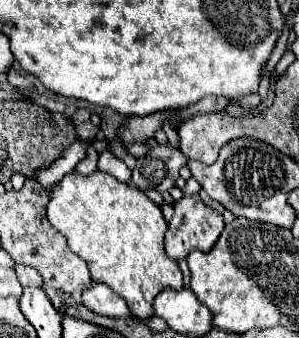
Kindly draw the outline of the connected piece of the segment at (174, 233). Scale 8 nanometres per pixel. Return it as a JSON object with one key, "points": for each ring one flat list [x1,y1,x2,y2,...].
{"points":[[185,195,185,197,181,197,179,201,175,201,173,209,175,209,175,213,173,213,173,217,169,221,169,229,165,233,165,251,167,251,167,255,171,259,175,259,175,261,181,261,193,249,209,251,215,245,219,233,223,231,223,217,221,217,221,213,217,213,211,207,207,207,201,201,199,195]]}

